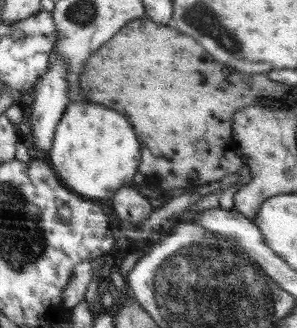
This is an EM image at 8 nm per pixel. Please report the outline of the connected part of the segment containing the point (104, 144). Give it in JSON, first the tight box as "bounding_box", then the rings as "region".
{"bounding_box":[47,102,140,197],"region":[[[71,102],[57,124],[47,157],[61,179],[79,195],[111,197],[137,173],[140,151],[137,135],[121,113],[103,105]]]}

